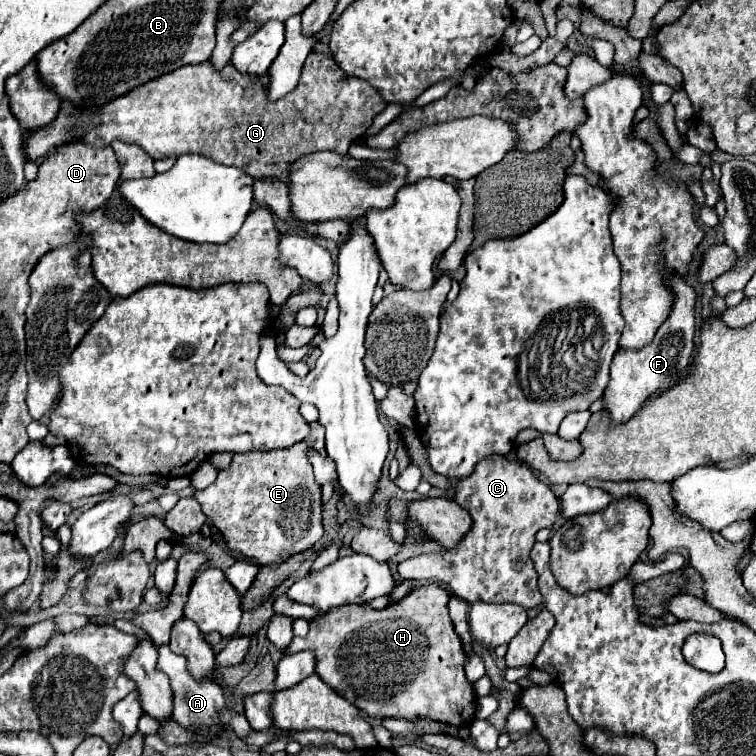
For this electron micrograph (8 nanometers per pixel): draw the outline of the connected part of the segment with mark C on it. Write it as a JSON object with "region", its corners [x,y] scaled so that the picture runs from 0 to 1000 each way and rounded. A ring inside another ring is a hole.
{"region":[[[652,601],[634,611],[626,627],[602,640],[599,661],[623,680],[623,701],[597,728],[554,733],[530,743],[528,762],[581,772],[618,796],[676,796],[692,804],[716,799],[710,757],[700,730],[708,720],[708,704],[729,698],[739,683],[739,659],[729,646],[708,632],[692,611]]]}

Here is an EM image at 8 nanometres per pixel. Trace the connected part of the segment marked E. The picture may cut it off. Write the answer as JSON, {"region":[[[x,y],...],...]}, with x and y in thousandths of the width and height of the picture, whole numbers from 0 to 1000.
{"region":[[[419,558],[411,561],[411,574],[385,593],[308,601],[306,614],[290,622],[287,635],[276,646],[255,646],[253,656],[266,667],[269,680],[292,701],[303,728],[319,730],[343,749],[364,751],[382,735],[411,725],[427,709],[425,646],[414,635],[414,622],[403,603],[409,590],[425,601],[430,595],[427,566]]]}

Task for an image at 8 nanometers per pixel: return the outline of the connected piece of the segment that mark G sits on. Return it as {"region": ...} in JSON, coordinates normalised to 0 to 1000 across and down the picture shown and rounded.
{"region":[[[411,69],[406,74],[396,114],[390,116],[390,122],[374,127],[366,135],[353,135],[353,114],[348,101],[332,103],[329,98],[319,98],[306,82],[295,93],[284,93],[279,79],[274,79],[263,87],[239,87],[226,98],[216,98],[216,103],[192,108],[189,114],[181,114],[179,119],[142,135],[134,143],[104,146],[91,135],[81,135],[78,153],[67,167],[38,175],[33,180],[33,204],[36,209],[49,212],[67,204],[78,190],[86,188],[110,185],[120,193],[144,193],[155,183],[187,193],[205,212],[258,201],[279,209],[287,217],[321,222],[321,228],[332,230],[332,235],[364,233],[377,241],[380,225],[374,225],[374,220],[382,220],[382,214],[390,214],[393,209],[422,198],[456,204],[459,193],[467,185],[478,183],[480,175],[488,172],[488,167],[493,164],[493,156],[509,143],[512,135],[507,135],[504,124],[499,124],[485,106],[459,101],[443,82],[443,77],[427,69]]]}

